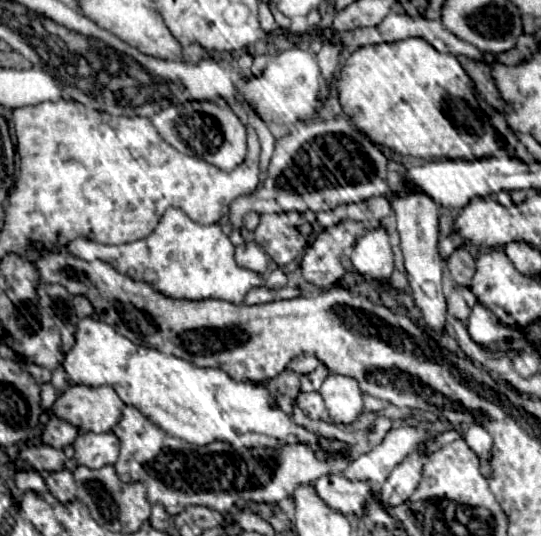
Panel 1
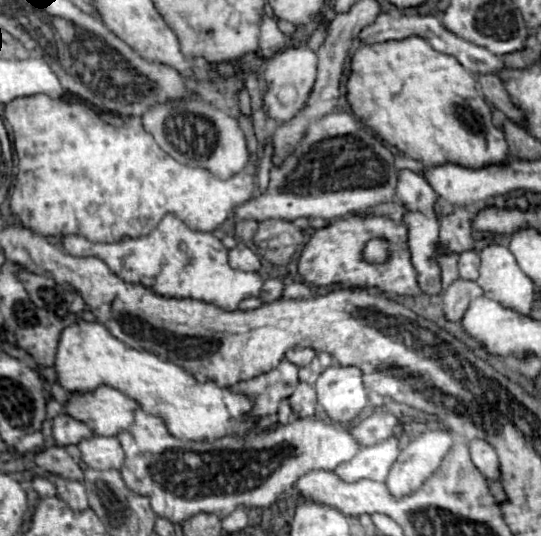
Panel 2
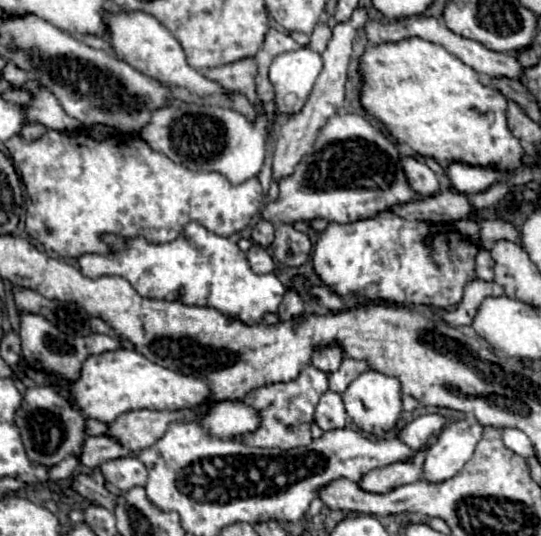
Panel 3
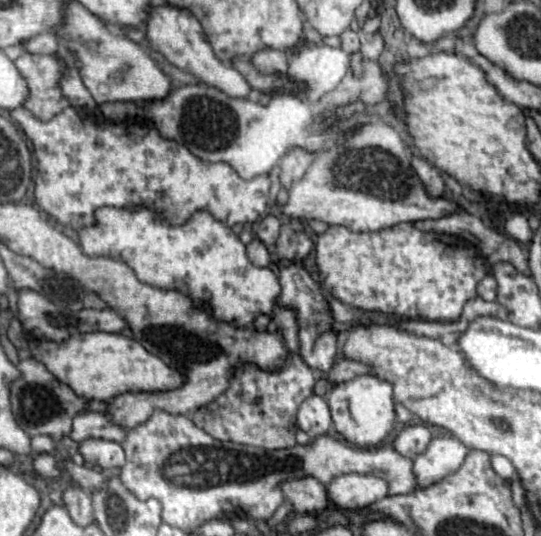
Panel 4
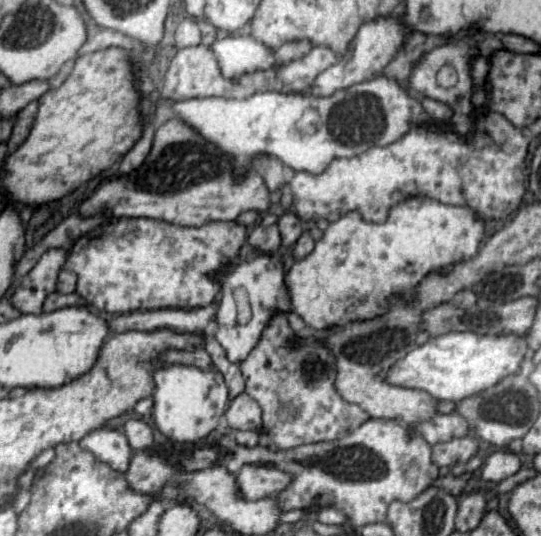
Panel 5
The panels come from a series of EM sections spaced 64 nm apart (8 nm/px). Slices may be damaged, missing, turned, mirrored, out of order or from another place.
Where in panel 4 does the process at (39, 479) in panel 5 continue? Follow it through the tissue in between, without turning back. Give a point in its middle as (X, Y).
(475, 532)

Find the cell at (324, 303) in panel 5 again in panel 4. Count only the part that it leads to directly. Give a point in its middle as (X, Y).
(203, 258)

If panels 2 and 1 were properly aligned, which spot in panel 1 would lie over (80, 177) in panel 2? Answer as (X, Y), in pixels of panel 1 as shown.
(81, 177)

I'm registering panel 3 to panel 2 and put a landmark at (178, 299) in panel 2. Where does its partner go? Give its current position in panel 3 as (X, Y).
(204, 308)

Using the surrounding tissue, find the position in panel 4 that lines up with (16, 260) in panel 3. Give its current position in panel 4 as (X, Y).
(20, 230)

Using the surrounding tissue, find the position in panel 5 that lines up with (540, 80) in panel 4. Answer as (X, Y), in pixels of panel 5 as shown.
(22, 69)

